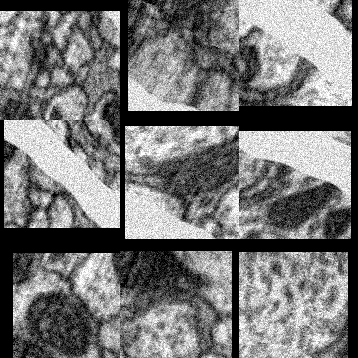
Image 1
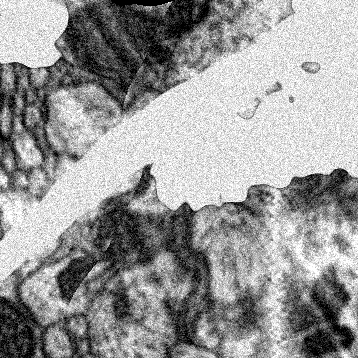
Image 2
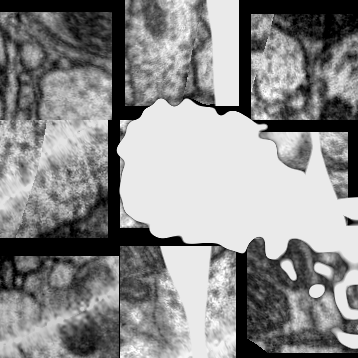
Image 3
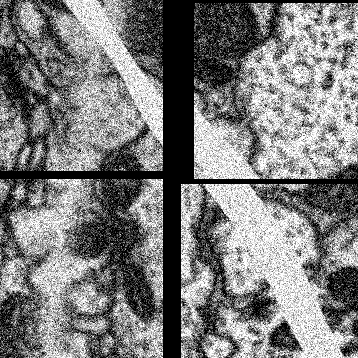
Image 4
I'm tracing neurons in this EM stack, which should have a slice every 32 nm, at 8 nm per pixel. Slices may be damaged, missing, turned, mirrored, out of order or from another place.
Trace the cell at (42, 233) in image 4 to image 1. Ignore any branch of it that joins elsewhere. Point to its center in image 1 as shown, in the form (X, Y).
(67, 110)

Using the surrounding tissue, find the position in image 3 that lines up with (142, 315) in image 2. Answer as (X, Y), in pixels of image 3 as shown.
(174, 21)

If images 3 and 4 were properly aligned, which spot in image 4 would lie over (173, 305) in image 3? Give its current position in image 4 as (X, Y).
(253, 83)

